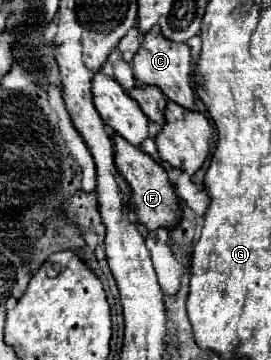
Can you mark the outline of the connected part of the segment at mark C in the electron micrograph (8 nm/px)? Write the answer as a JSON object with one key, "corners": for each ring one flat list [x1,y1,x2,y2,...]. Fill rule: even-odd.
{"corners":[[159,27,145,33,145,39,133,57,133,75,139,83,157,85,167,99,183,105,185,109,191,109,195,107,195,91,191,83,193,79,191,73,193,73,193,57,191,57,191,47,187,43,167,41,167,37,163,37]]}

